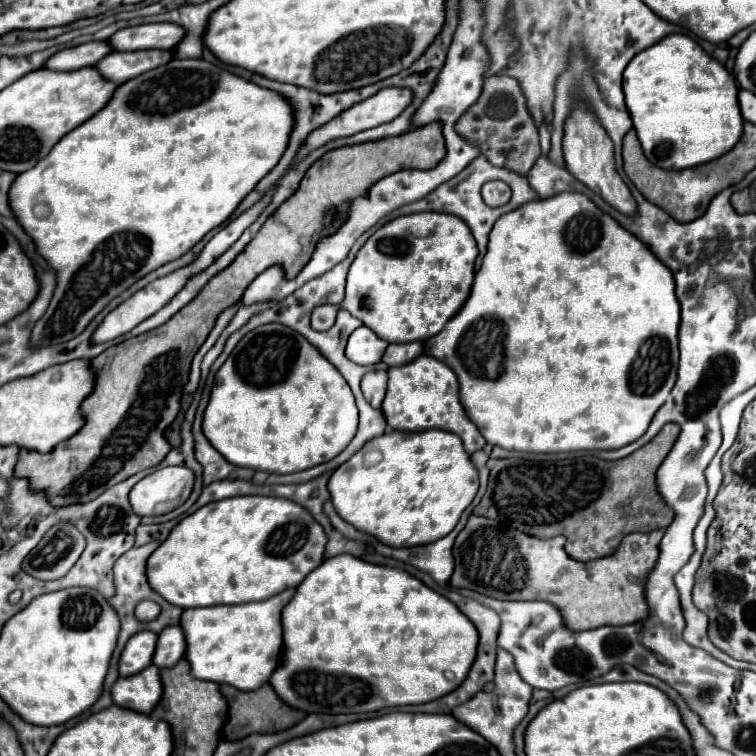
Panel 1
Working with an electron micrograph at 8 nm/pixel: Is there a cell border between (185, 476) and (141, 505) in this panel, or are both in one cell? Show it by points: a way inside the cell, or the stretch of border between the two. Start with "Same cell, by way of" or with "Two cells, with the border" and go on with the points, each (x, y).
Same cell, by way of (158, 490)

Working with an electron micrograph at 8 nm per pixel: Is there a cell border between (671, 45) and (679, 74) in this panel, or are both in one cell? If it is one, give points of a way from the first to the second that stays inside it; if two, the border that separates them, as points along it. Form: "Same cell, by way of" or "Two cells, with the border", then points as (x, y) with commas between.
Same cell, by way of (669, 59)

